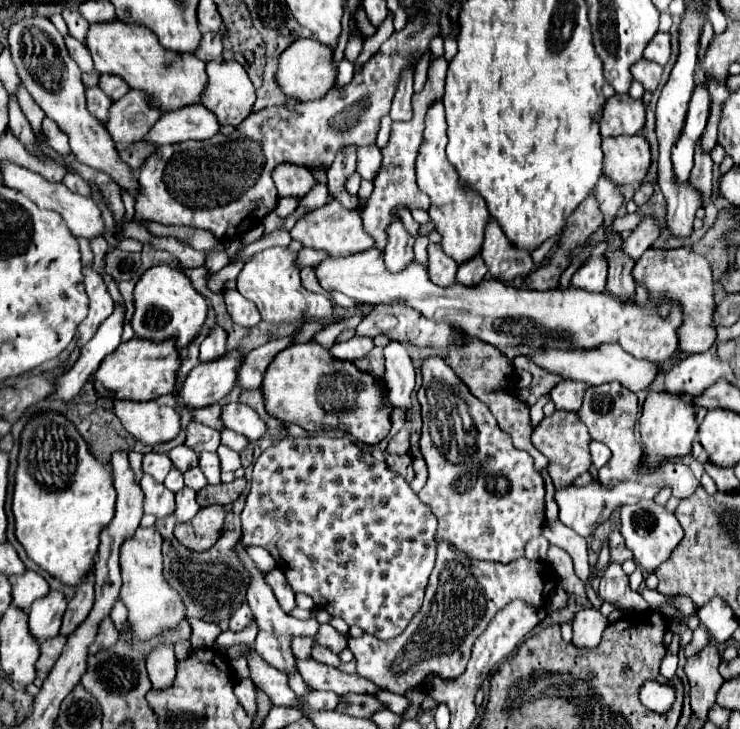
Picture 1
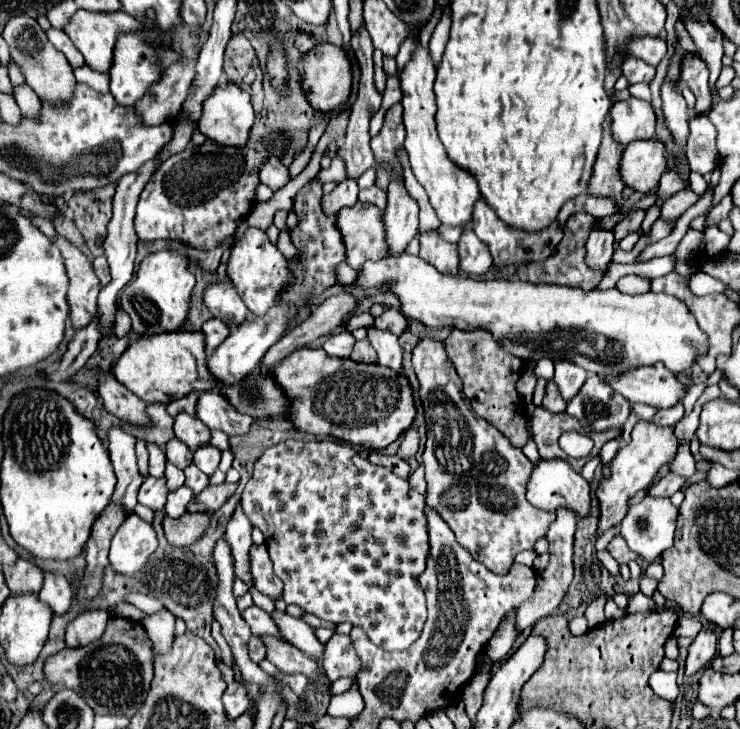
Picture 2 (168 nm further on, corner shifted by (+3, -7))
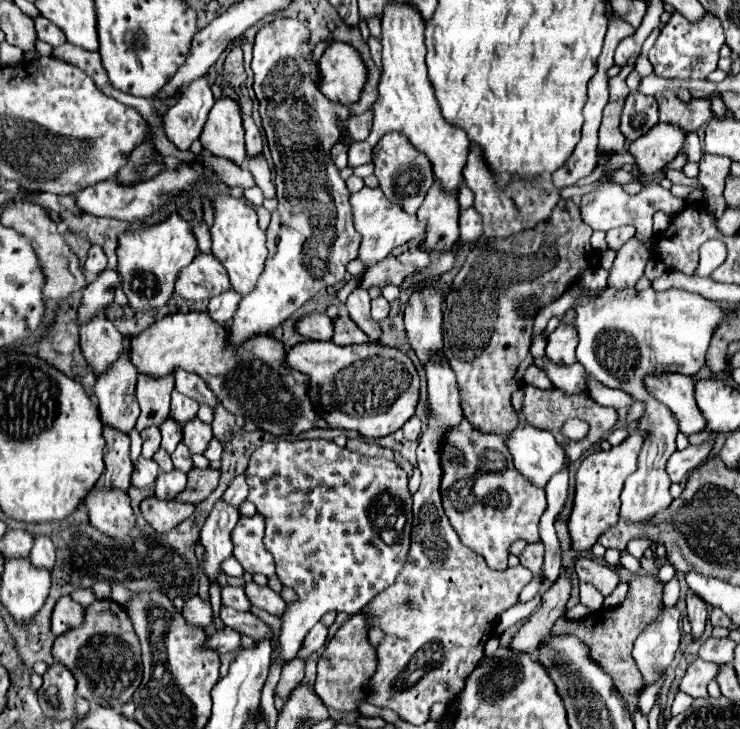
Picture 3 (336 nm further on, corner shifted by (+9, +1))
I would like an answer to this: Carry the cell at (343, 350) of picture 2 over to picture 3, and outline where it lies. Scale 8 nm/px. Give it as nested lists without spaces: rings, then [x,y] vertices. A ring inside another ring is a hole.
[[[311,312],[311,314],[305,314],[295,324],[295,330],[301,336],[307,336],[309,340],[331,340],[331,336],[333,336],[333,320],[327,314]]]

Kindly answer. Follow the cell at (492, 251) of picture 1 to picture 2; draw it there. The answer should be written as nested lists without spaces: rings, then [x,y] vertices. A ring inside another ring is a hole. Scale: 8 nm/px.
[[[479,200],[475,204],[471,226],[473,226],[473,232],[477,234],[477,238],[487,244],[495,266],[513,266],[513,264],[525,264],[525,262],[541,262],[541,260],[549,258],[555,252],[559,240],[563,238],[563,232],[559,230],[557,222],[553,222],[549,228],[545,228],[545,230],[541,230],[537,234],[525,234],[525,232],[507,228],[495,216],[495,212],[489,208],[489,204],[485,204],[485,200]]]

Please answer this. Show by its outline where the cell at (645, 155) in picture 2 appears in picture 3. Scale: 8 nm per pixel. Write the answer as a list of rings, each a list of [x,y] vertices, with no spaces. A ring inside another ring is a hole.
[[[657,124],[631,144],[631,154],[643,176],[661,172],[675,156],[683,152],[687,132],[677,124]]]

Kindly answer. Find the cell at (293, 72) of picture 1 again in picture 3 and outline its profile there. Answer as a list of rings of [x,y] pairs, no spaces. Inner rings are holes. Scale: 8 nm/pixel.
[[[331,42],[321,56],[319,70],[321,92],[327,98],[339,104],[359,102],[369,72],[361,54],[353,46],[345,42]]]

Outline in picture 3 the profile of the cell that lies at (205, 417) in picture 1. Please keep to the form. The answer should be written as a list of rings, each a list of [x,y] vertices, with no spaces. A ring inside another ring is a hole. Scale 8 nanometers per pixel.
[[[139,374],[137,378],[137,402],[141,414],[137,418],[135,428],[141,432],[149,426],[159,426],[169,416],[169,400],[171,390],[175,388],[173,376],[149,376]]]

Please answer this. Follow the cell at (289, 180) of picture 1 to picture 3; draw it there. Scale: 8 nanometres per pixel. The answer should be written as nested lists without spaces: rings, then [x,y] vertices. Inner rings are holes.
[[[243,114],[243,128],[245,128],[245,146],[247,146],[247,156],[255,156],[263,152],[263,140],[261,140],[261,132],[255,126],[253,118]]]

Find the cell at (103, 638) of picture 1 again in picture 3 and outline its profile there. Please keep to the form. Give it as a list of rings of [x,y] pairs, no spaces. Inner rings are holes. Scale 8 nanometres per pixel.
[[[61,596],[61,600],[57,600],[53,616],[51,616],[51,632],[55,636],[67,632],[69,628],[75,628],[83,622],[83,606],[73,602],[71,596]]]

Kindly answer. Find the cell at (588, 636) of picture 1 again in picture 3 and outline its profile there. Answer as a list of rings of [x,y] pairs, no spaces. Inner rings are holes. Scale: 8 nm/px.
[[[577,558],[575,572],[581,582],[595,584],[603,596],[609,596],[617,588],[619,578],[621,578],[615,568],[605,566],[597,560],[589,560],[589,558]]]

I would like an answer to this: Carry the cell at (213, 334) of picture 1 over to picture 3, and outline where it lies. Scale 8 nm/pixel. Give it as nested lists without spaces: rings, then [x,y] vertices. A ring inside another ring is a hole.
[[[233,288],[229,292],[223,292],[221,296],[215,296],[209,300],[209,314],[215,322],[219,324],[229,324],[229,320],[233,318],[233,312],[237,312],[237,304],[239,304],[241,294],[233,292]]]

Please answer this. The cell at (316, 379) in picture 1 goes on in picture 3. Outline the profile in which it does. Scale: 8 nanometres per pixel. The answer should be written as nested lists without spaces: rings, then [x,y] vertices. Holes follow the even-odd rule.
[[[303,342],[287,352],[291,368],[311,378],[311,398],[317,412],[331,428],[355,430],[367,438],[397,432],[413,414],[419,402],[419,374],[397,348],[379,342],[337,346],[333,342]]]

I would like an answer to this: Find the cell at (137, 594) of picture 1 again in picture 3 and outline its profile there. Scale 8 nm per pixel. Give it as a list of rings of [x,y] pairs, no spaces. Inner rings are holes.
[[[95,484],[85,496],[83,504],[87,506],[91,524],[107,536],[127,538],[135,526],[135,516],[129,506],[129,494],[119,488],[105,488]]]

